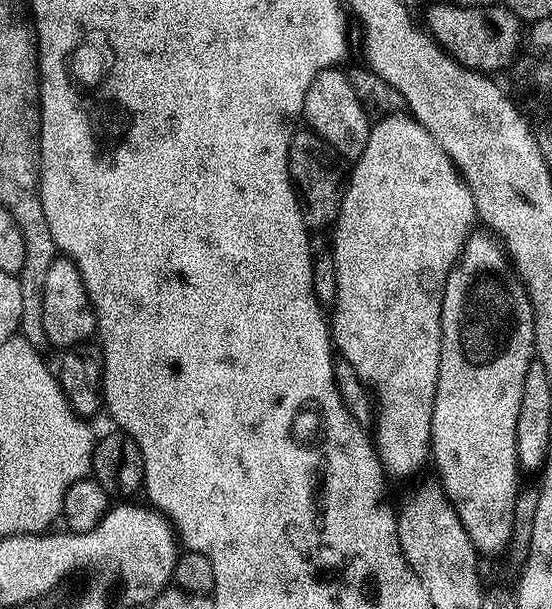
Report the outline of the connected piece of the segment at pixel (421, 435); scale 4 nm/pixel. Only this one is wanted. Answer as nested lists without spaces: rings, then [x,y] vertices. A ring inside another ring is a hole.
[[[396,114],[382,117],[372,127],[365,150],[359,159],[354,161],[349,179],[343,190],[343,201],[339,217],[335,219],[333,233],[335,232],[335,248],[333,255],[337,266],[337,294],[333,311],[329,316],[331,326],[331,338],[333,347],[342,359],[355,366],[357,374],[363,380],[374,403],[377,405],[377,421],[373,426],[373,439],[375,448],[379,452],[379,460],[383,463],[383,471],[413,472],[428,463],[431,456],[431,423],[433,422],[433,402],[437,394],[437,370],[441,366],[441,310],[443,309],[443,295],[445,294],[445,282],[451,273],[451,267],[458,262],[463,252],[465,242],[471,236],[477,224],[475,215],[475,203],[471,187],[460,175],[454,161],[441,150],[438,142],[424,130],[414,118],[407,114]]]

